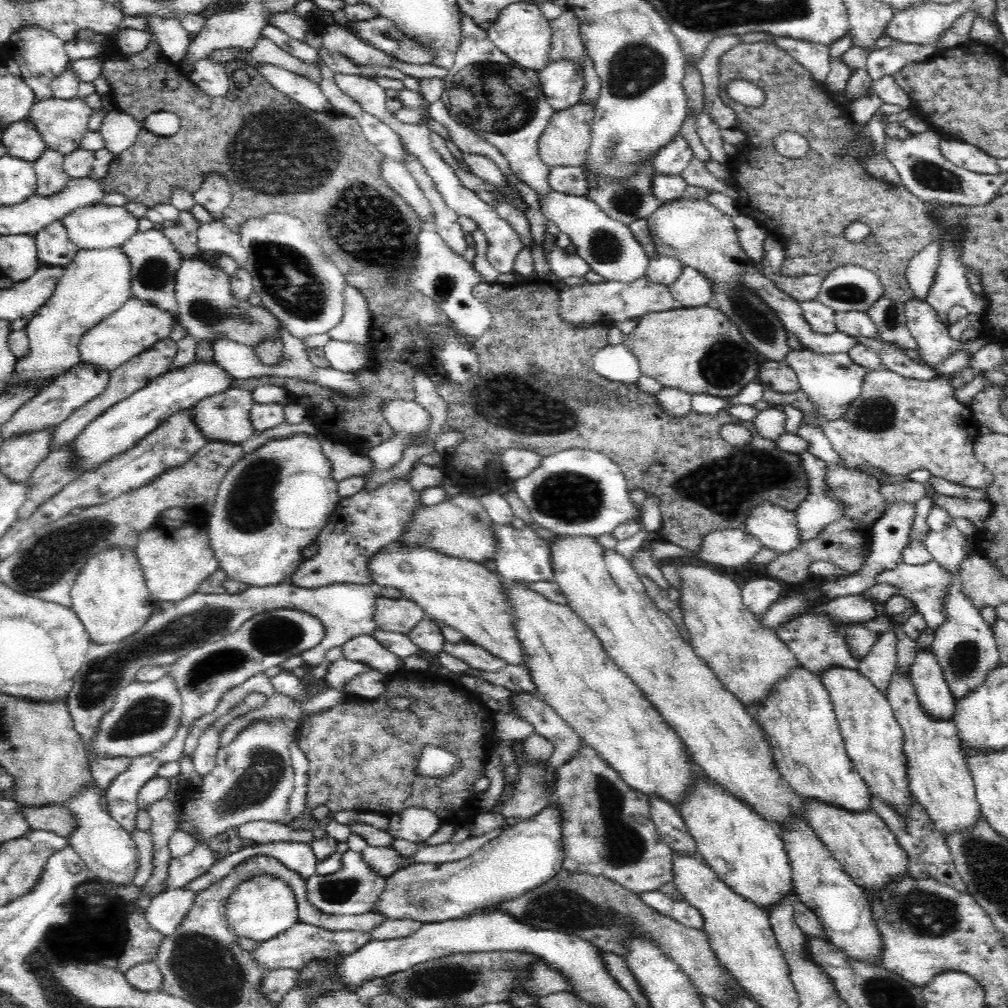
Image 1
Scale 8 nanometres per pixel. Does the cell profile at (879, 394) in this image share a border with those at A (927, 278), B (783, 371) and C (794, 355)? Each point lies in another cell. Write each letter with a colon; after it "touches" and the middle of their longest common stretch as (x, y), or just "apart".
A: apart
B: touches (781, 391)
C: touches (846, 404)

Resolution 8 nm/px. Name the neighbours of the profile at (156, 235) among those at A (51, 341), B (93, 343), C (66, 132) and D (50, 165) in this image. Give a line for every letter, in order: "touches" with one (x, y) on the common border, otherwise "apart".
A: touches (129, 269)
B: touches (154, 306)
C: apart
D: apart

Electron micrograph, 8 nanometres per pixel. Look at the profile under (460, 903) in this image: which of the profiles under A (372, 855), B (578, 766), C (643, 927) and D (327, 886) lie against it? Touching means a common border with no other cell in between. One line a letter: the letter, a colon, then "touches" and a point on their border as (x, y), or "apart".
A: touches (396, 870)
B: touches (560, 833)
C: touches (511, 898)
D: touches (379, 894)

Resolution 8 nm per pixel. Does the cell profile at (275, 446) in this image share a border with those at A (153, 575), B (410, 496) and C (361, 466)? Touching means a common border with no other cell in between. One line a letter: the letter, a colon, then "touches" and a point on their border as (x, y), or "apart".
A: touches (211, 548)
B: touches (328, 520)
C: touches (327, 461)

